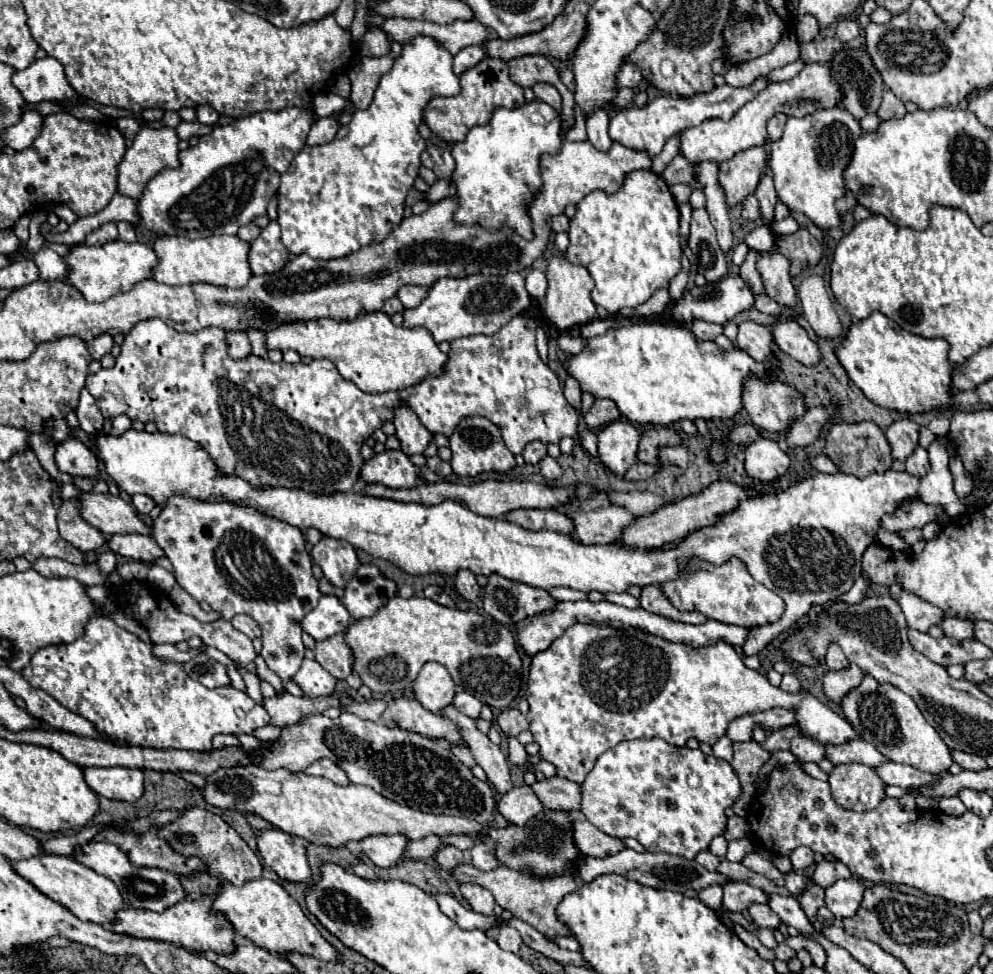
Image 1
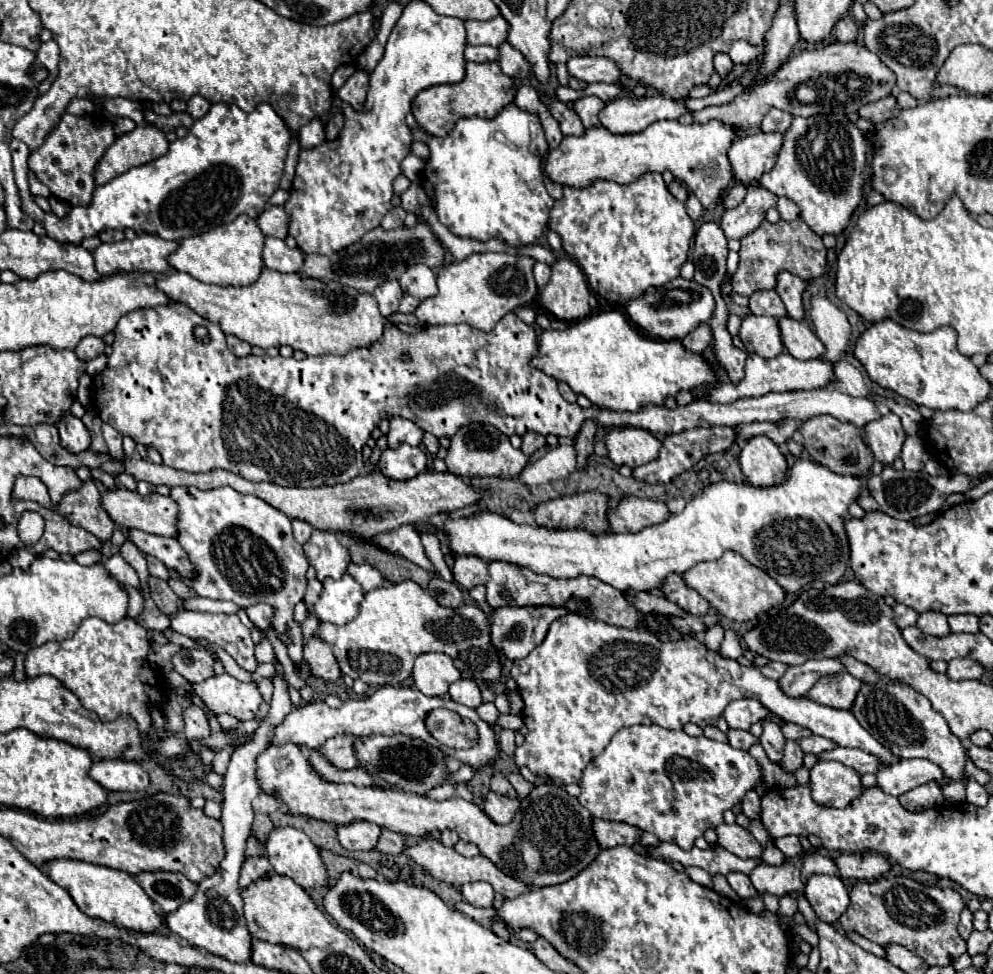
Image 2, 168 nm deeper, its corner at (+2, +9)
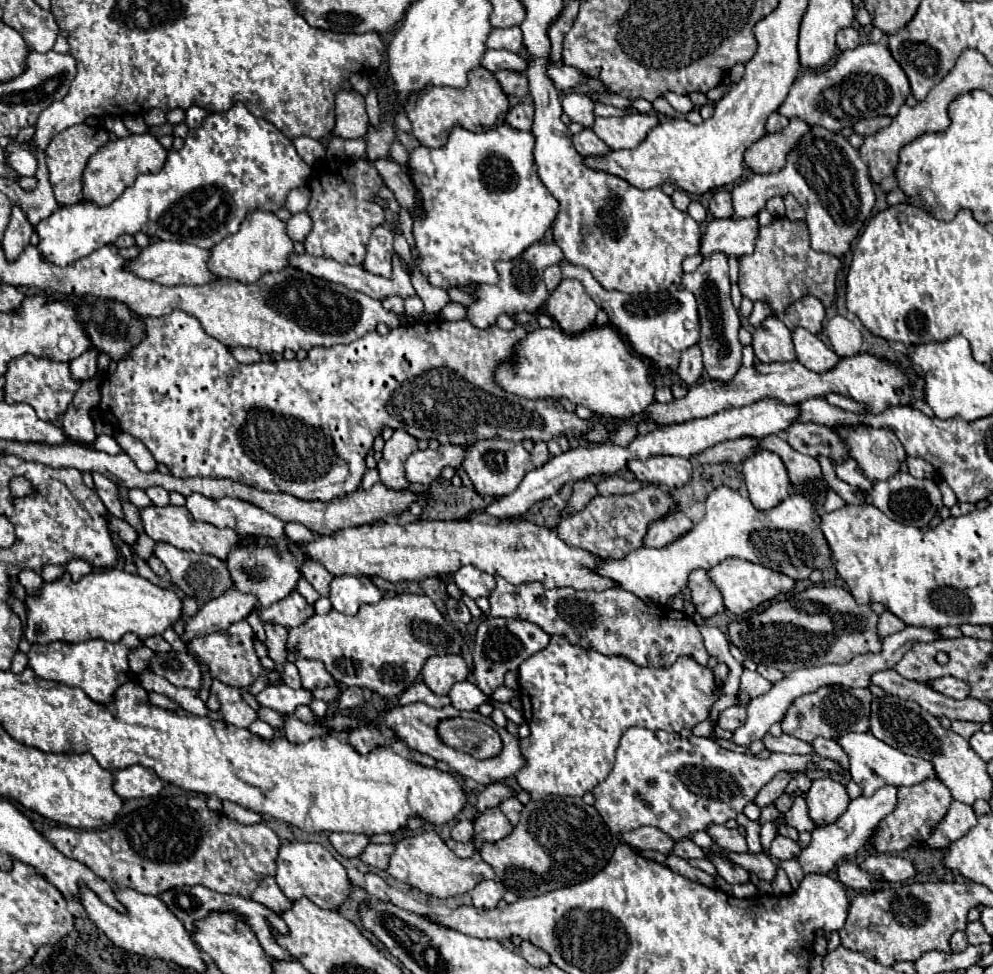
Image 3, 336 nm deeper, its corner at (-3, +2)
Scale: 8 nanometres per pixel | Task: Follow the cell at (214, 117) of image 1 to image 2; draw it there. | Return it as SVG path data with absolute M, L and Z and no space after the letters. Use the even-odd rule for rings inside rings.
M193 96L193 98L187 102L187 112L197 120L197 118L201 118L201 116L207 114L209 106L211 106L211 104L209 104L203 96Z

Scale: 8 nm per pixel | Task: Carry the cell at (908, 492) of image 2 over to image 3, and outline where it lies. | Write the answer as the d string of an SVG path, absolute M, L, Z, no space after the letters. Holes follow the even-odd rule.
M898 471L886 481L876 481L870 491L870 501L876 509L880 509L886 517L896 523L912 525L912 527L926 527L934 515L938 515L942 507L942 493L932 479L914 479L910 473Z

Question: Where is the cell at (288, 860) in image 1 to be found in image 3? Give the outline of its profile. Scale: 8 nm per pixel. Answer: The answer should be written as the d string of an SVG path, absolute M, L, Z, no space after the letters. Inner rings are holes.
M294 841L280 847L280 853L276 857L276 883L290 901L306 895L314 905L322 909L338 909L350 893L346 869L322 845L304 841Z

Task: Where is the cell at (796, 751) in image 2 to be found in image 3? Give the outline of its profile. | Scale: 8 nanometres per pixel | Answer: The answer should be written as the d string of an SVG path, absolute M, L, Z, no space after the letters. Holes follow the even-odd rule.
M778 773L778 775L758 793L758 799L754 799L756 805L758 805L758 807L764 807L764 805L774 803L774 801L786 791L786 785L788 785L790 781L792 781L792 773Z

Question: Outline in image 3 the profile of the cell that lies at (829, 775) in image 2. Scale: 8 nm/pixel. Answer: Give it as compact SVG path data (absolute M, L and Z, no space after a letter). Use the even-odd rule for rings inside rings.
M814 779L806 795L810 817L818 825L834 823L850 805L846 785L836 779Z

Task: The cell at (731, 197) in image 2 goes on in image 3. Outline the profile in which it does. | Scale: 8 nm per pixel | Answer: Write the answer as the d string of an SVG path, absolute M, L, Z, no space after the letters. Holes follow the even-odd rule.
M718 189L710 201L710 213L716 217L716 219L728 219L734 209L732 209L732 195L730 191L726 189Z

